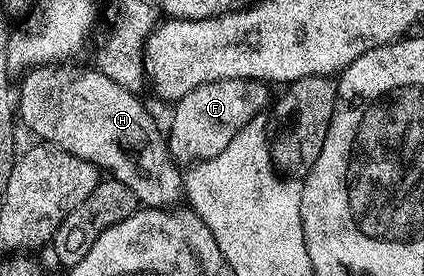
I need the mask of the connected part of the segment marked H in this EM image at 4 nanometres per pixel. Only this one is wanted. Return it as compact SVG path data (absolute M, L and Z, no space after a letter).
M38 66L22 78L18 96L20 122L24 122L38 136L38 140L58 146L76 158L91 162L104 172L111 171L110 176L129 187L144 208L168 208L176 204L184 190L184 176L169 149L168 138L162 126L160 129L141 101L142 98L119 86L119 83L112 82L98 69L69 73L61 68L63 67Z

